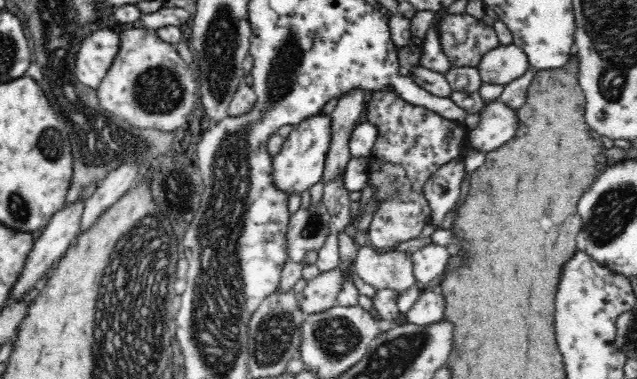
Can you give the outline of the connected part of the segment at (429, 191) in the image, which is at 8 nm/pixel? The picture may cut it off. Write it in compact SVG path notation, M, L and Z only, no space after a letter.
M453 159L437 168L426 182L424 195L431 209L428 222L433 230L442 229L443 219L457 204L461 184L464 182L464 168L463 159Z

